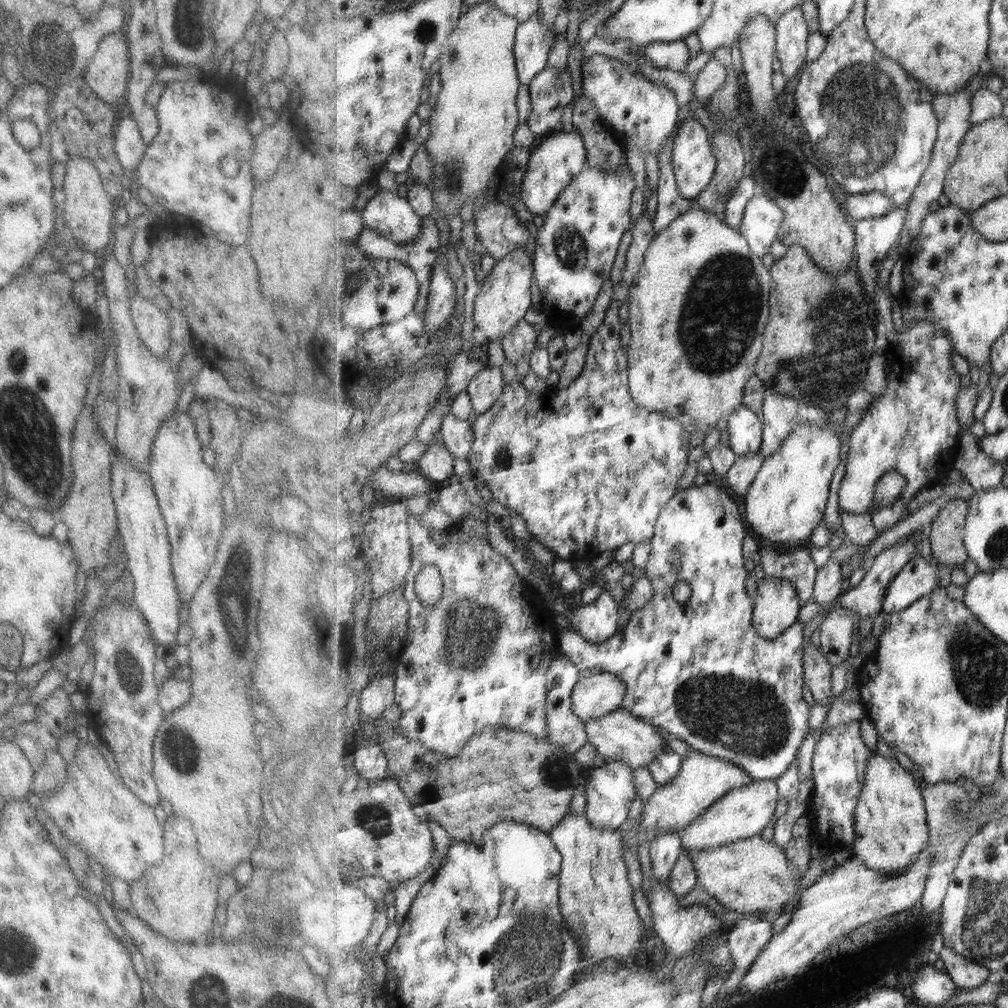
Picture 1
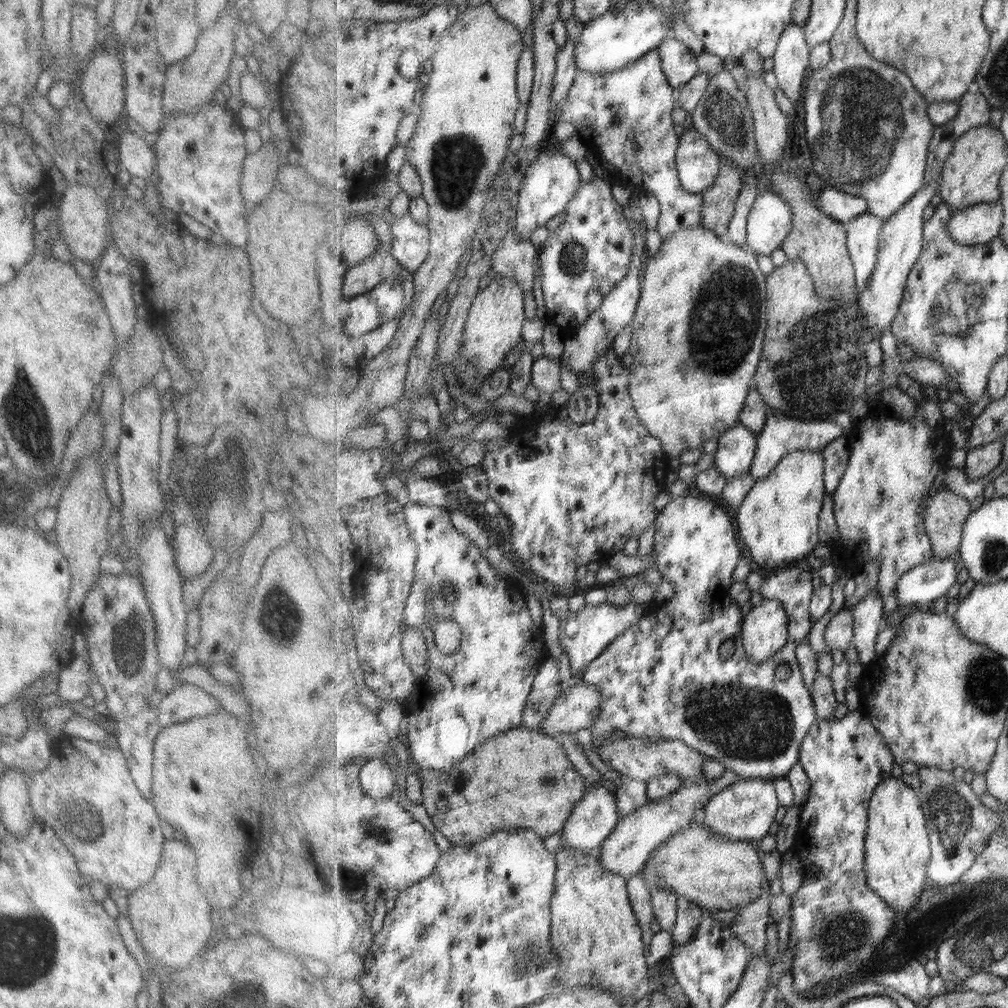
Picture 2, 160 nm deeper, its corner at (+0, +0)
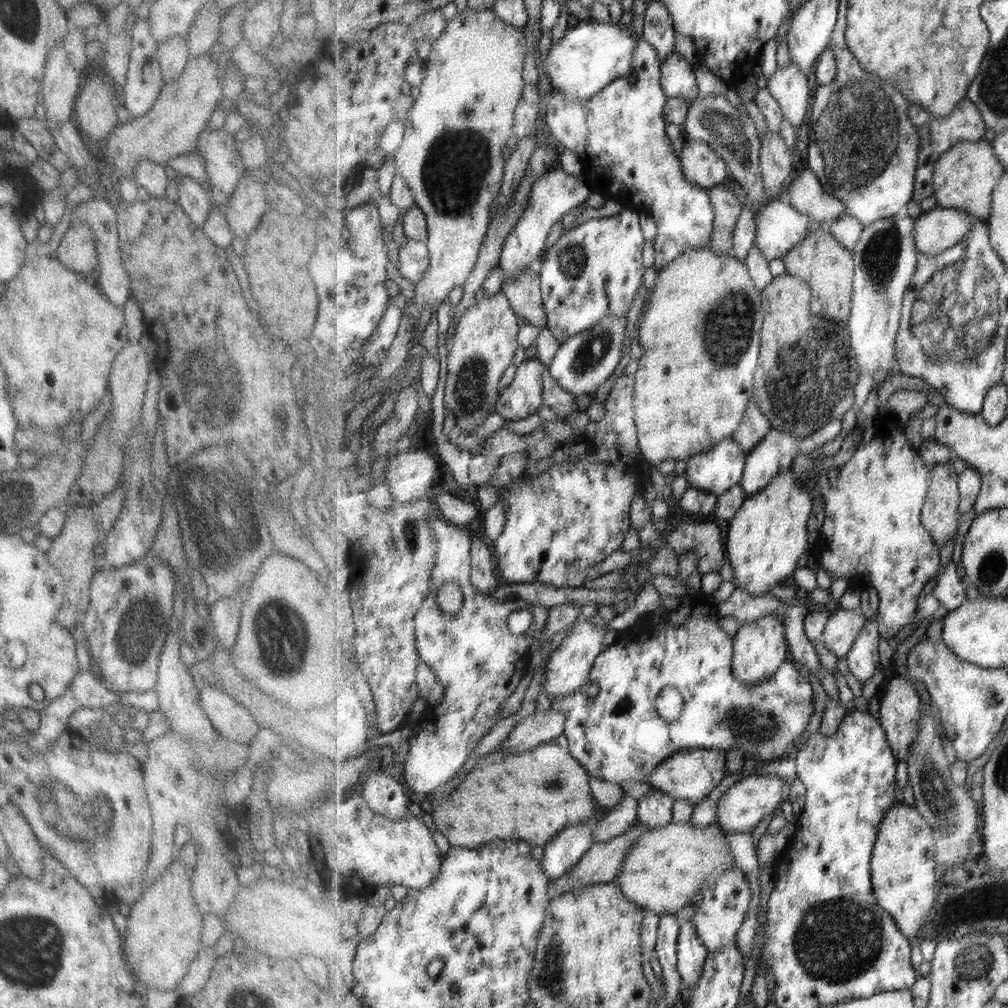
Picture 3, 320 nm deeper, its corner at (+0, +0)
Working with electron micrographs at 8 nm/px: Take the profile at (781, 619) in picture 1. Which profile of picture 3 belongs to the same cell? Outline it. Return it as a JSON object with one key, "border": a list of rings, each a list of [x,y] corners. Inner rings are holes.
{"border":[[[764,616],[757,622],[740,626],[733,636],[735,647],[732,670],[736,678],[748,684],[761,684],[766,678],[771,678],[784,662],[788,660],[790,650],[785,633],[785,624],[778,616]]]}

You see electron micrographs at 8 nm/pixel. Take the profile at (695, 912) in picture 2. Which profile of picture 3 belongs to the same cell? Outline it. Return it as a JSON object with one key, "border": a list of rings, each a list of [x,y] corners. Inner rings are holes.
{"border":[[[688,920],[680,927],[677,962],[679,973],[688,989],[694,988],[701,980],[707,957],[707,946],[700,941],[695,923]]]}

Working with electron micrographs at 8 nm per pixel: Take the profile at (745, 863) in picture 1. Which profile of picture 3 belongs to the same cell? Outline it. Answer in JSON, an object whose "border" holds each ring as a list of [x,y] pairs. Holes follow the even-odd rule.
{"border":[[[669,824],[660,829],[643,833],[633,844],[632,848],[624,856],[624,864],[620,873],[614,880],[624,891],[625,897],[635,903],[641,909],[651,910],[657,915],[675,914],[681,908],[692,903],[704,889],[704,882],[709,879],[719,878],[722,874],[739,868],[736,858],[732,856],[732,850],[728,845],[725,830],[719,824],[713,826],[695,826],[694,824]]]}

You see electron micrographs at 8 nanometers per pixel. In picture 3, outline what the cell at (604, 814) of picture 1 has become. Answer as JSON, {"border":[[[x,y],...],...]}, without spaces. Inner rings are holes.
{"border":[[[603,811],[587,822],[580,822],[575,826],[569,826],[565,832],[559,834],[549,846],[545,846],[542,862],[544,873],[554,882],[561,878],[568,870],[576,865],[584,854],[595,844],[592,830],[599,822]]]}

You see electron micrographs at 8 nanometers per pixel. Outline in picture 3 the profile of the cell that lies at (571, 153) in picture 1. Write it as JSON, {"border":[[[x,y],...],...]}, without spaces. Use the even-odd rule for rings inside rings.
{"border":[[[556,166],[549,174],[535,181],[531,191],[529,206],[525,209],[523,217],[513,227],[506,238],[498,266],[504,270],[504,276],[514,276],[526,268],[536,267],[539,256],[545,253],[545,242],[551,228],[561,221],[565,214],[571,212],[575,206],[583,204],[592,189],[582,176],[571,177],[561,167]]]}

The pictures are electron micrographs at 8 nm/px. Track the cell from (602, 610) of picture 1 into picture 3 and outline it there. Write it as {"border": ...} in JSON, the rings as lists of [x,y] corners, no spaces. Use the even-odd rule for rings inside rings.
{"border":[[[580,615],[573,627],[569,629],[566,640],[563,640],[559,648],[549,656],[546,664],[544,687],[549,700],[565,697],[589,687],[590,674],[596,658],[605,650],[603,639],[606,634],[605,627],[597,629],[589,618]]]}

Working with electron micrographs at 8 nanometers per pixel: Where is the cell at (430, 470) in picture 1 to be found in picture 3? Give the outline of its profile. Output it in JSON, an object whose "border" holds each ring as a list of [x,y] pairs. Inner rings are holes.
{"border":[[[408,449],[396,453],[386,466],[386,484],[396,504],[427,498],[439,477],[440,460],[425,450]]]}

